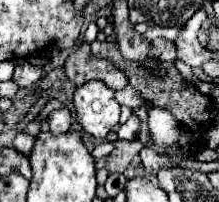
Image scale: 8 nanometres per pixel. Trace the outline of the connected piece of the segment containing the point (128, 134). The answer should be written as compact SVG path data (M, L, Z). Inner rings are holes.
M131 113L131 117L119 127L119 131L117 131L117 137L121 139L121 141L135 141L137 137L139 137L139 117L135 115L135 113Z

